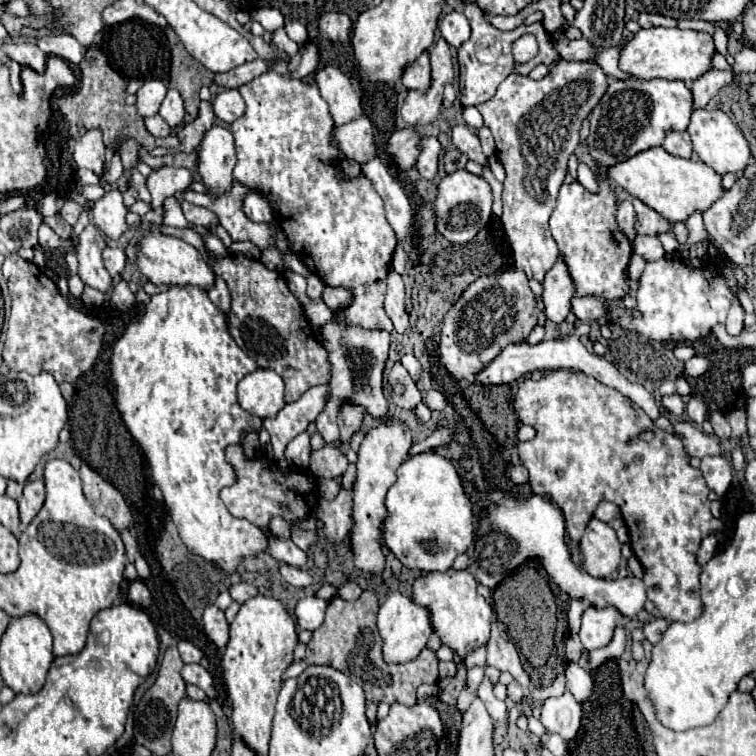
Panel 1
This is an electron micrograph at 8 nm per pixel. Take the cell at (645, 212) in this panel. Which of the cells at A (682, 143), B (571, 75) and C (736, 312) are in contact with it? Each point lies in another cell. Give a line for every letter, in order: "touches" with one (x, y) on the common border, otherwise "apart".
A: apart
B: apart
C: apart

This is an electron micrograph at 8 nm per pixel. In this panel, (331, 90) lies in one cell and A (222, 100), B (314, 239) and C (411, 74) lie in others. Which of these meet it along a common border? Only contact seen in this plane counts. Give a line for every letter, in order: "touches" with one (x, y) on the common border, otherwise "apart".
A: apart
B: touches (326, 103)
C: apart

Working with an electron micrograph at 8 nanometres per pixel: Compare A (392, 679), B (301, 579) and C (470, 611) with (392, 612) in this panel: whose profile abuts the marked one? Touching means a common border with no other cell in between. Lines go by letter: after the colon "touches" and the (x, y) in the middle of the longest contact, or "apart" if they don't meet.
A: touches (382, 643)
B: apart
C: touches (426, 609)

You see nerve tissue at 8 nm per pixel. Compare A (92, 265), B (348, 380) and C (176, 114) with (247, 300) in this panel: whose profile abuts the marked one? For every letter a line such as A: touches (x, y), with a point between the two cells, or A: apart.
A: apart
B: touches (330, 363)
C: apart

